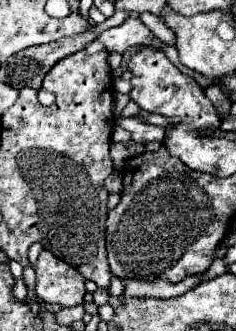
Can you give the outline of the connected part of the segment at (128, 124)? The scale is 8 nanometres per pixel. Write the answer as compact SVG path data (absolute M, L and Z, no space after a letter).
M136 116L134 118L120 120L120 126L132 134L132 140L134 142L146 144L146 142L152 142L152 140L156 140L156 142L162 142L164 140L164 130L160 126L146 124L146 122L138 120Z

